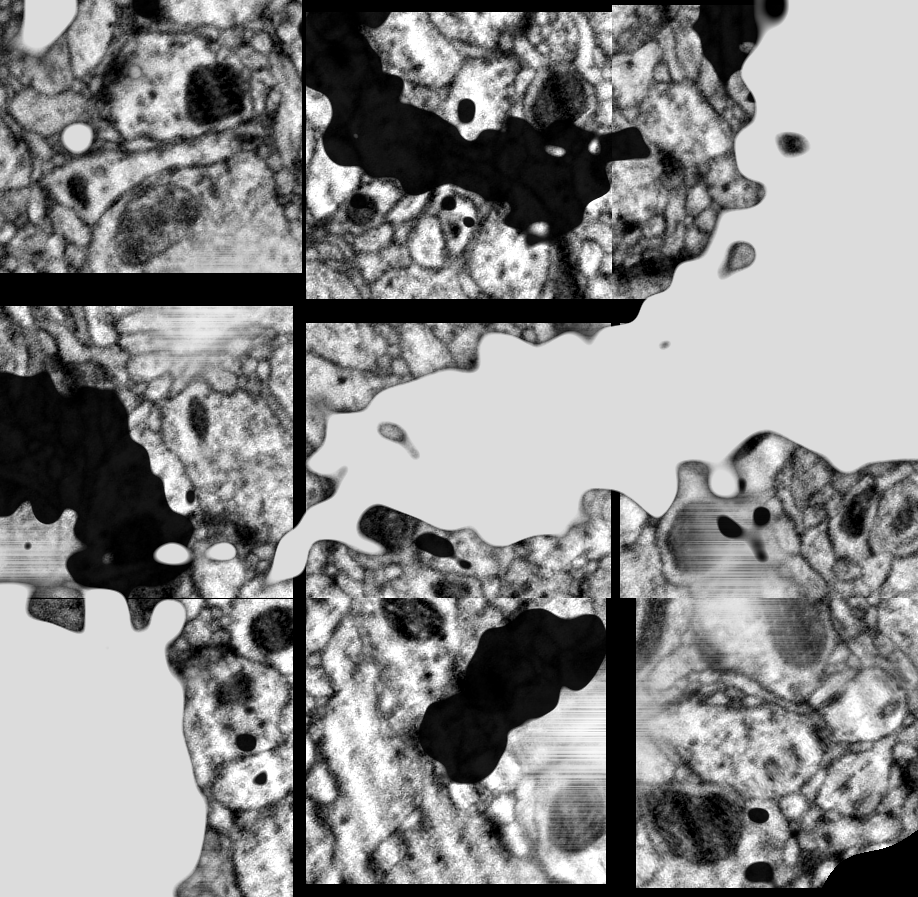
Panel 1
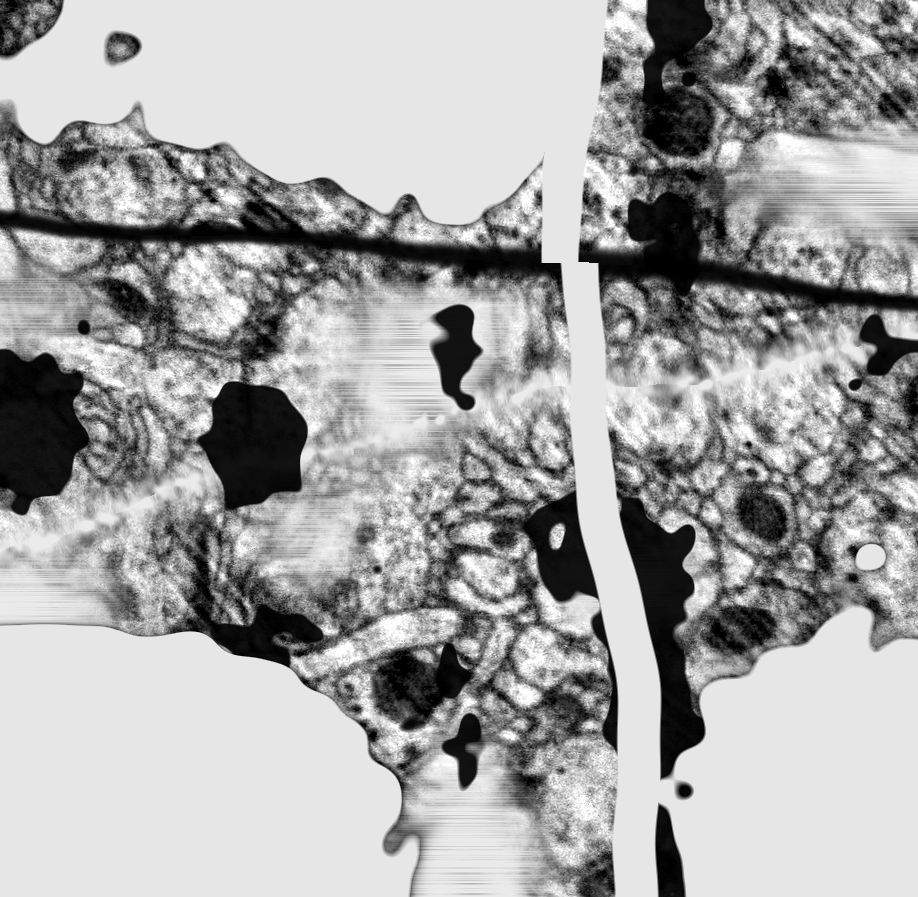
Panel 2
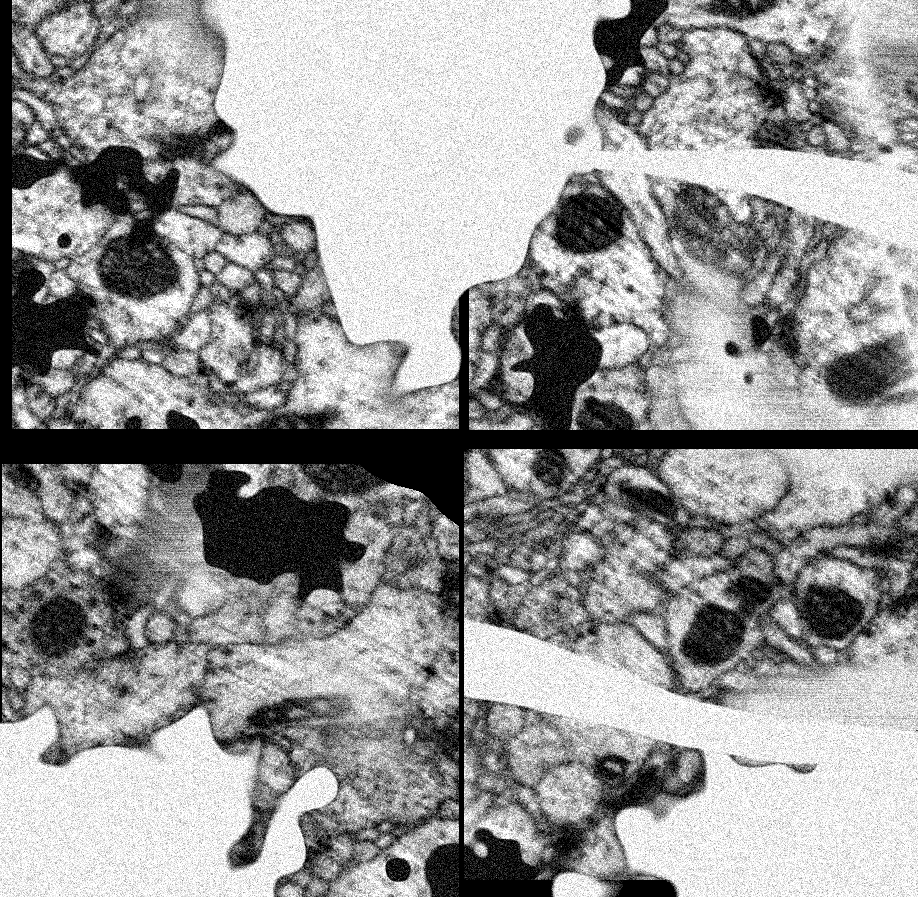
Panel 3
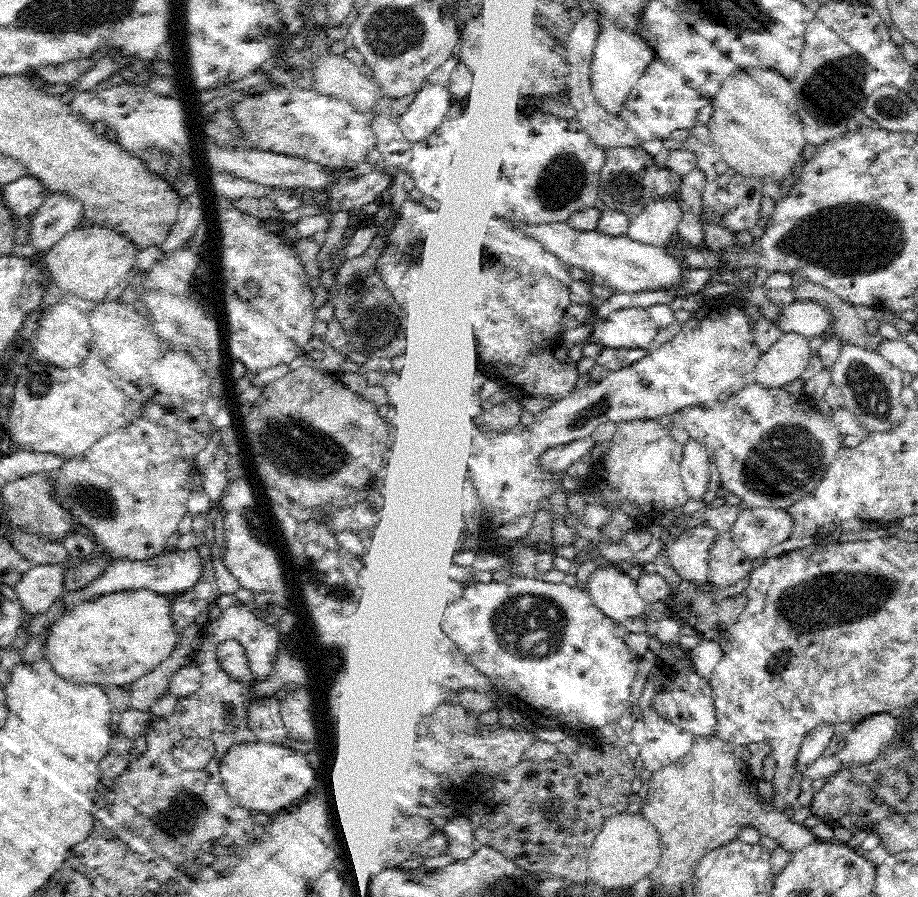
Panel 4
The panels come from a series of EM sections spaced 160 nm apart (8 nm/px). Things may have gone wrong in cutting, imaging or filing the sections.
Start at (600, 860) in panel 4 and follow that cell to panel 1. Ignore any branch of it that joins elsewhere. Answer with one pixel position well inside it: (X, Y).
(567, 612)

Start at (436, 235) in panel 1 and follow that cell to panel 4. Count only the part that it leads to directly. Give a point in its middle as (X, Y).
(695, 457)

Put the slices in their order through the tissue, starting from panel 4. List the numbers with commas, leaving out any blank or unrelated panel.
4, 3, 2, 1

